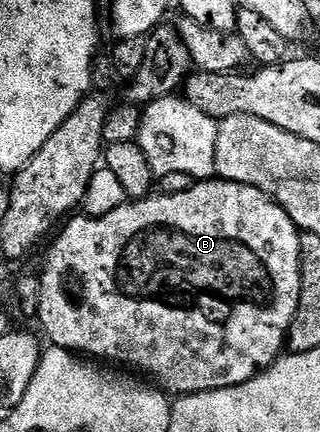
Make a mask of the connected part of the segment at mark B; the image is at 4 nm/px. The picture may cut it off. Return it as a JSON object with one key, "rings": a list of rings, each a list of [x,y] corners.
{"rings":[[[213,179],[193,184],[192,188],[183,189],[180,193],[149,195],[143,199],[133,200],[131,203],[125,203],[114,211],[110,211],[110,215],[105,217],[89,219],[83,215],[76,216],[73,216],[55,234],[56,242],[48,249],[48,262],[44,265],[44,273],[39,274],[38,322],[40,321],[45,335],[52,340],[49,342],[55,348],[69,349],[71,353],[87,355],[92,359],[105,357],[108,361],[117,361],[120,364],[117,366],[127,367],[151,379],[165,393],[180,397],[230,389],[247,381],[253,381],[285,352],[288,332],[300,302],[300,238],[302,233],[296,228],[290,215],[286,215],[282,206],[276,204],[262,191],[249,185],[234,185]]]}

